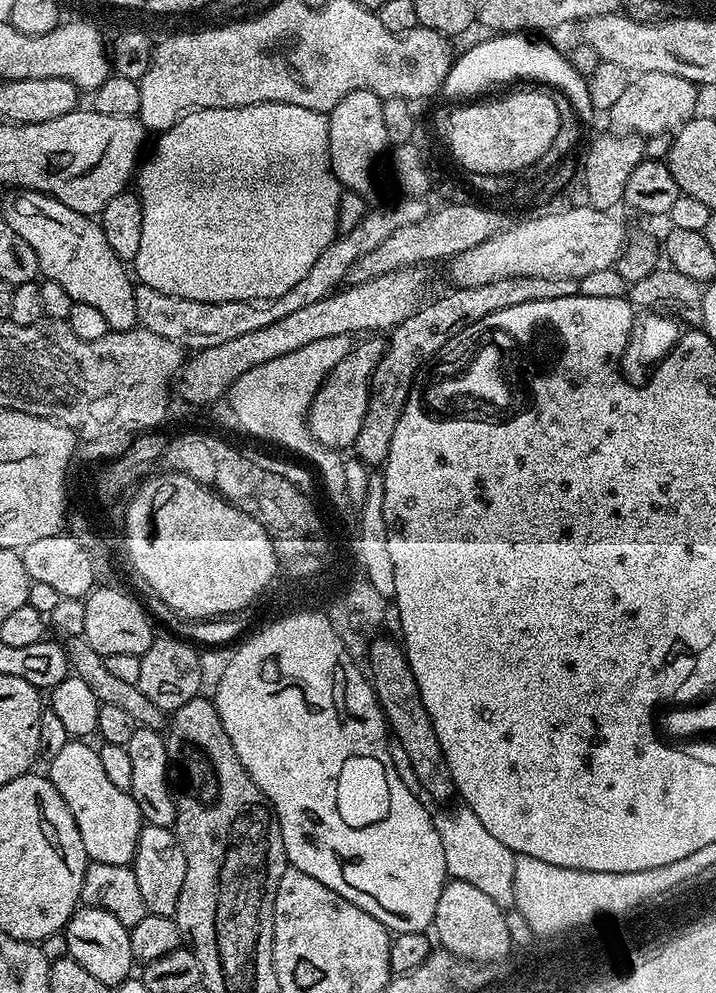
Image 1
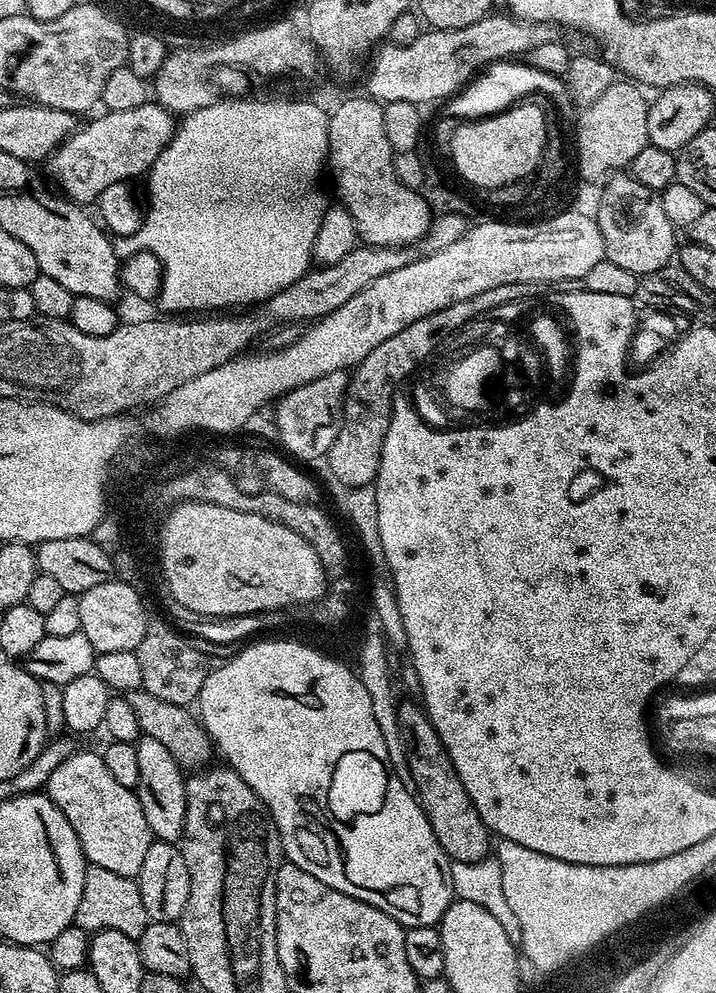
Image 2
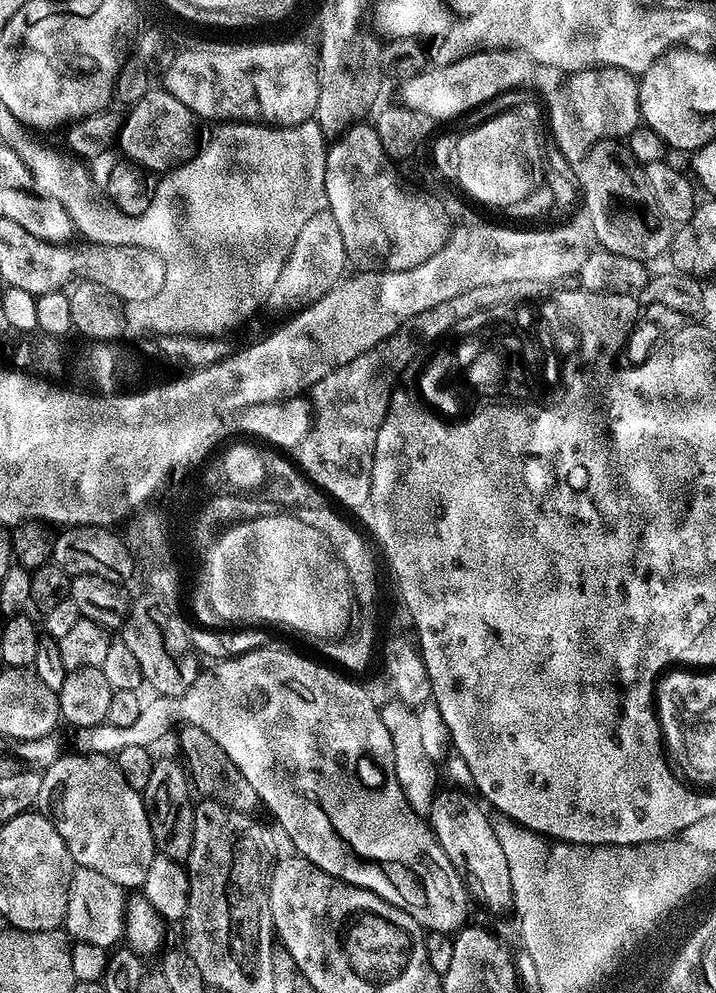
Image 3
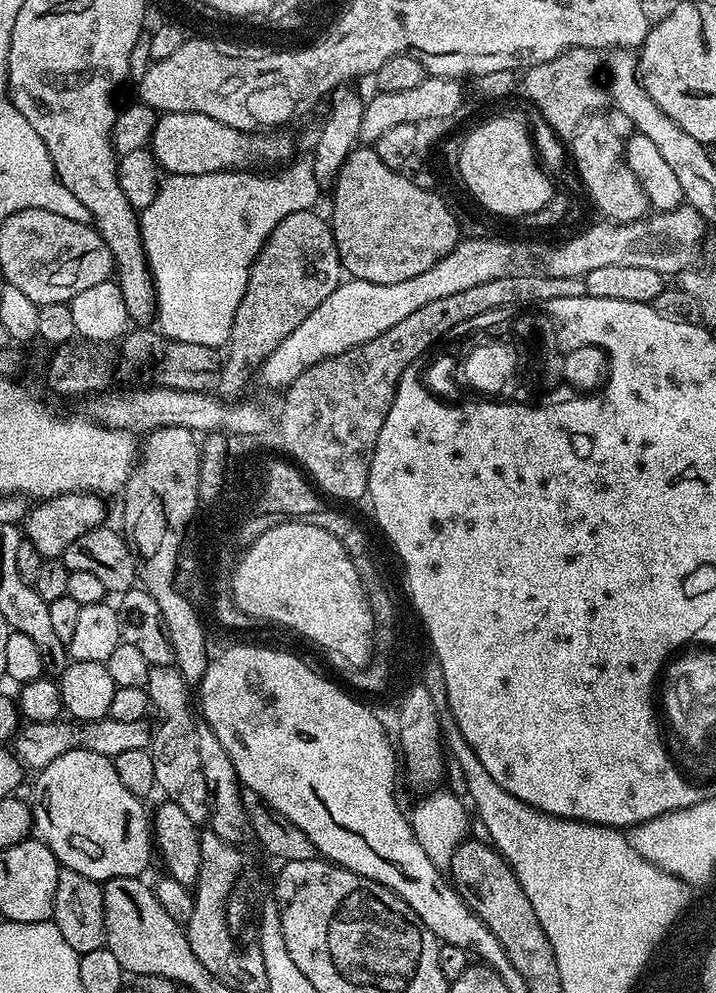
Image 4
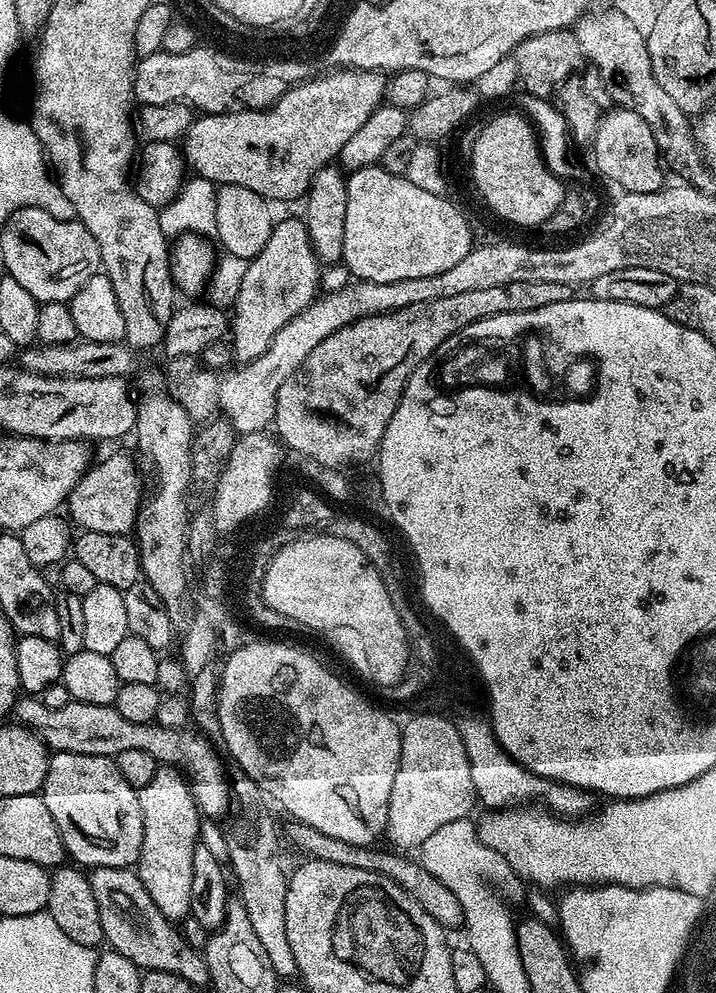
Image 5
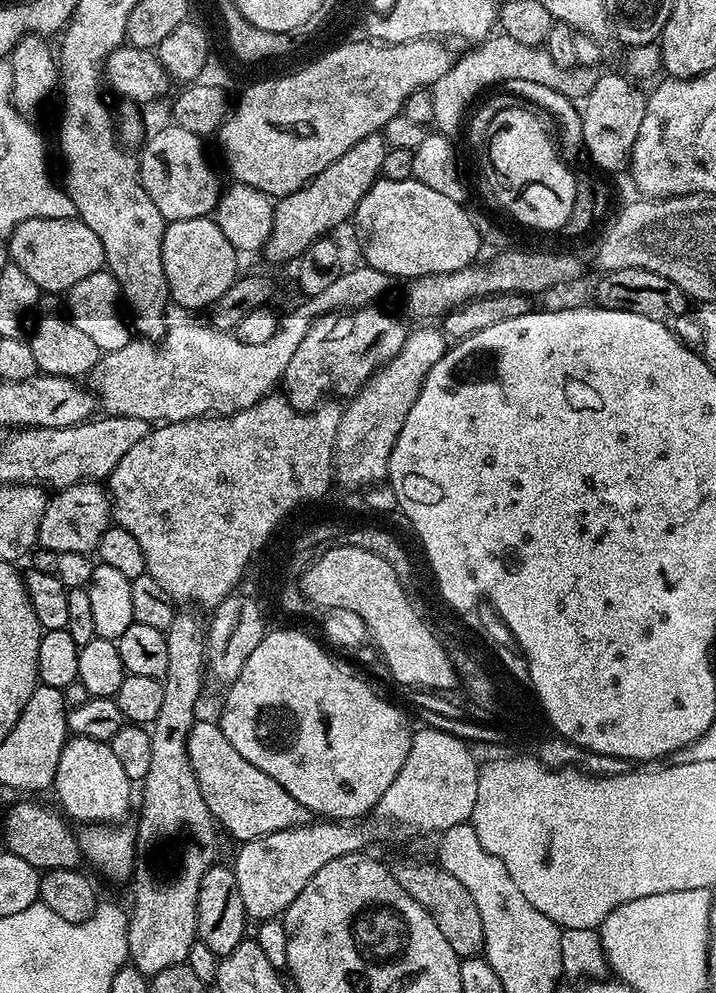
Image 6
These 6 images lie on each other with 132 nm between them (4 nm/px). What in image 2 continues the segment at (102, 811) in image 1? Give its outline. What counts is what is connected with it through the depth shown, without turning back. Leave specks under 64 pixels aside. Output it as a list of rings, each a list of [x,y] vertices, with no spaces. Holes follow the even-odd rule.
[[[80,750],[66,758],[50,775],[46,795],[66,814],[70,826],[74,826],[88,864],[106,866],[114,874],[139,877],[146,850],[150,850],[154,837],[150,826],[146,826],[140,799],[133,789],[121,786],[110,775],[103,755]]]

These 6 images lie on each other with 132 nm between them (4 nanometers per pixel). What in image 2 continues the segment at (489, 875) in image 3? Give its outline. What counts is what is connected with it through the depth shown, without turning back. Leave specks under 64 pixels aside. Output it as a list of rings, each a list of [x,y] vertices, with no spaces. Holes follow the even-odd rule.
[[[402,701],[396,708],[394,723],[404,743],[404,757],[412,775],[414,795],[420,801],[420,809],[434,830],[434,838],[438,838],[449,861],[473,864],[489,859],[488,827],[482,822],[470,794],[466,794],[466,786],[462,786],[462,778],[458,778],[458,770],[454,770],[454,762],[438,738],[438,730],[434,730],[423,703]]]

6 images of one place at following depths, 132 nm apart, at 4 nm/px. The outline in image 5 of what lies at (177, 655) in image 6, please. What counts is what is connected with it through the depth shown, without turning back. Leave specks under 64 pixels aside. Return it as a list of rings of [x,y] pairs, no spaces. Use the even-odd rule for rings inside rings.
[[[175,766],[157,767],[154,778],[150,778],[139,793],[144,833],[138,873],[158,910],[171,922],[180,922],[192,910],[190,894],[194,882],[194,850],[201,843],[202,813],[196,806],[184,773]]]

